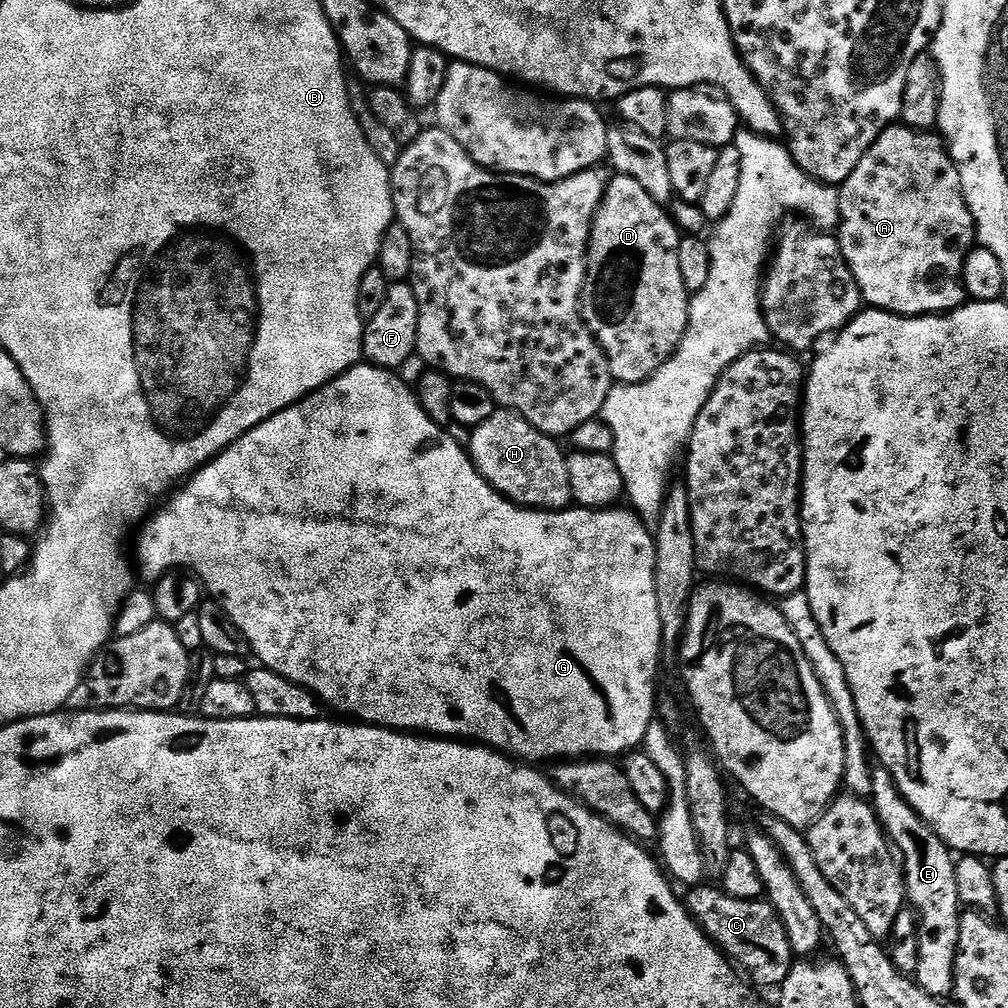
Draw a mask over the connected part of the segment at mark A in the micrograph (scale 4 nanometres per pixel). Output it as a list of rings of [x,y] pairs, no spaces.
[[[897,122],[887,128],[879,138],[866,150],[862,162],[846,178],[846,182],[839,185],[840,190],[840,226],[838,239],[840,249],[854,274],[854,282],[860,291],[860,299],[867,307],[881,308],[883,312],[893,312],[899,316],[934,316],[942,312],[953,312],[965,303],[964,281],[962,280],[962,266],[966,254],[977,243],[976,223],[966,206],[966,198],[962,194],[962,178],[958,174],[958,166],[952,161],[948,153],[948,145],[944,143],[943,136],[932,130],[909,128],[903,122]]]

